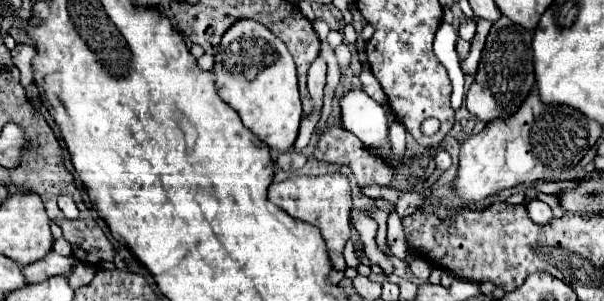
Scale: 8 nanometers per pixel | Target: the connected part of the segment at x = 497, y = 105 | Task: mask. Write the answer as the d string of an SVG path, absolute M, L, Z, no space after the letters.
M501 17L499 21L493 23L487 43L481 55L481 63L475 75L475 81L467 93L465 107L469 109L471 115L475 115L479 121L485 125L501 119L501 117L511 117L517 113L521 103L527 99L531 93L535 79L533 79L533 51L531 51L531 37L533 33L521 25L513 23L507 17Z

